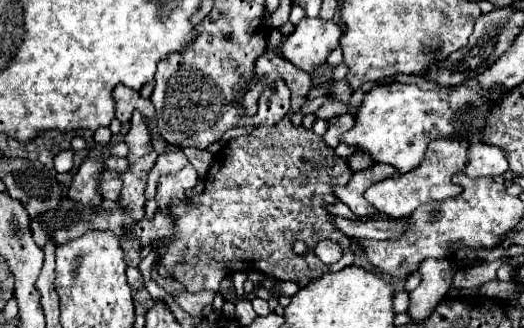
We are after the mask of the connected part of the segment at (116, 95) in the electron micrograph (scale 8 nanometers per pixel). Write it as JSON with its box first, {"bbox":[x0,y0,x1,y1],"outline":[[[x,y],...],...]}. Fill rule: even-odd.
{"bbox":[113,85,155,123],"outline":[[[117,85],[115,91],[113,91],[113,101],[115,101],[115,113],[117,113],[117,119],[121,123],[127,123],[131,121],[131,113],[137,109],[143,113],[143,117],[147,121],[153,119],[155,115],[155,107],[151,105],[149,99],[143,99],[137,91],[131,91],[129,87],[125,85]]]}

